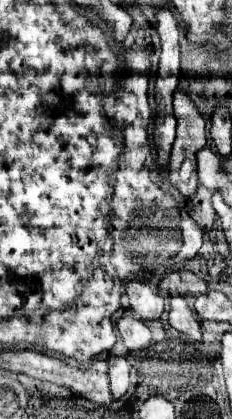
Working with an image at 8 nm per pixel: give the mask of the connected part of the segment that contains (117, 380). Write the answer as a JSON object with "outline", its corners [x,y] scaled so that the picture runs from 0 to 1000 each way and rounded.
{"outline":[[[478,850],[470,854],[470,926],[478,926],[478,945],[487,955],[513,955],[547,926],[556,926],[556,864],[539,854],[513,850]]]}

